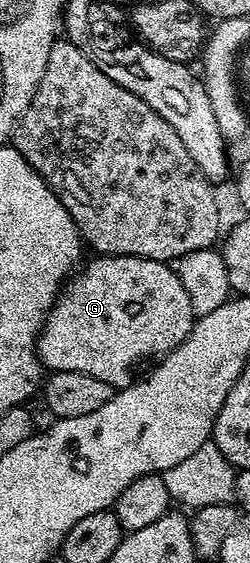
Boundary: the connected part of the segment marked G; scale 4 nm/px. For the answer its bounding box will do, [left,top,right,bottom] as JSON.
[40,255,194,389]

